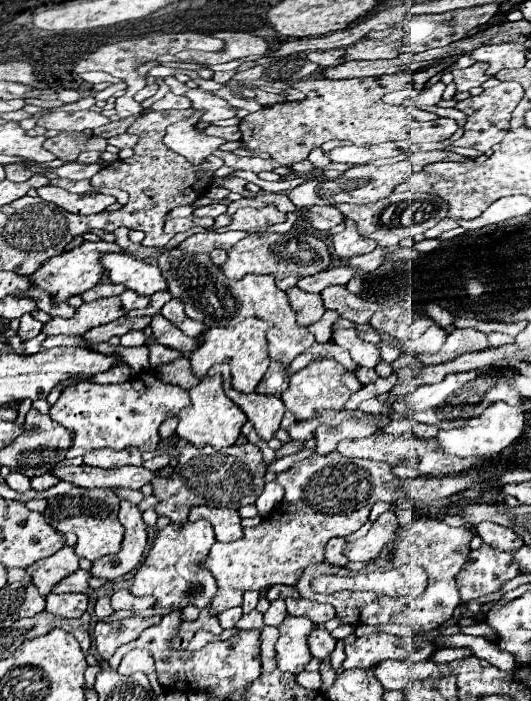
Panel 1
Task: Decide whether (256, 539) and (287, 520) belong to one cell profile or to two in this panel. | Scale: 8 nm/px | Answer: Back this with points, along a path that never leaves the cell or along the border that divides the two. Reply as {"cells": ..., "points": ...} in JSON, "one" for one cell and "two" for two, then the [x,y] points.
{"cells":"one","points":[[256,537]]}

